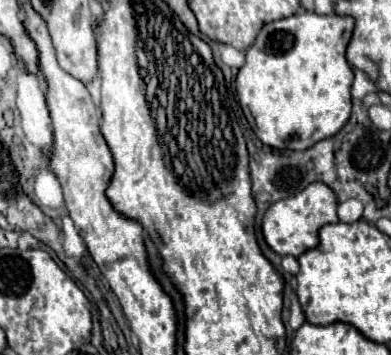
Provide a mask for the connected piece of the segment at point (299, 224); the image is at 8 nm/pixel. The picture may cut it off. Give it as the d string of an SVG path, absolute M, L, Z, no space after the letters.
M313 182L299 194L283 198L275 202L263 218L263 236L267 244L281 256L301 256L303 252L315 248L319 244L319 228L331 222L337 222L337 198L333 190L323 182Z

